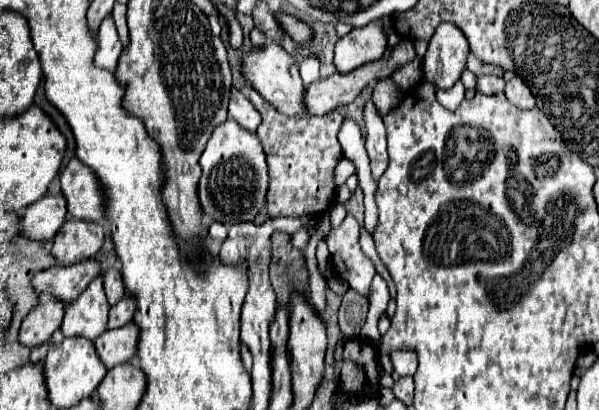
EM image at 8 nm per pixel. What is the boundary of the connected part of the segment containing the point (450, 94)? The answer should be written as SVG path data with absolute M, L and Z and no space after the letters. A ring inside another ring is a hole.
M459 80L456 84L447 90L436 89L436 97L438 102L449 110L456 110L465 98L465 87Z

